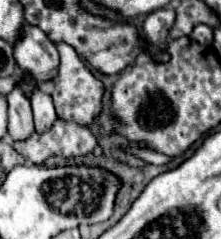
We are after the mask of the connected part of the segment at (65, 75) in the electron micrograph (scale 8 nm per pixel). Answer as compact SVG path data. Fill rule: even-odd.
M58 44L56 46L60 52L60 68L58 68L58 78L52 86L52 98L56 106L56 114L64 120L78 122L78 124L90 124L90 120L98 114L100 102L102 102L102 92L104 86L102 82L90 72L90 68L76 56L72 46L68 44Z

